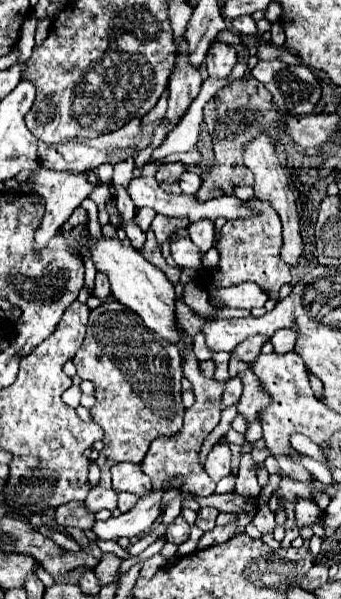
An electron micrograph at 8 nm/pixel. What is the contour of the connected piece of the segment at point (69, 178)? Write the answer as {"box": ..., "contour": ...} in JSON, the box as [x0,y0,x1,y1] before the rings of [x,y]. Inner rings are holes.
{"box":[30,168,96,248],"contour":[[[40,168],[38,174],[30,176],[30,182],[32,182],[32,190],[36,190],[44,202],[46,202],[46,214],[44,214],[44,220],[36,232],[36,248],[44,248],[48,244],[48,240],[52,238],[52,234],[56,234],[56,230],[60,228],[60,224],[64,224],[72,210],[76,206],[80,206],[80,202],[90,196],[90,192],[96,188],[94,182],[88,180],[88,174],[90,172],[96,172],[96,170],[86,170],[86,172],[80,172],[80,174],[74,174],[74,172],[52,172],[52,170],[44,170]]]}

